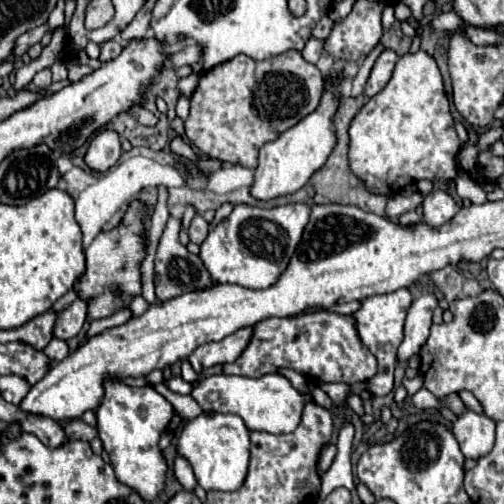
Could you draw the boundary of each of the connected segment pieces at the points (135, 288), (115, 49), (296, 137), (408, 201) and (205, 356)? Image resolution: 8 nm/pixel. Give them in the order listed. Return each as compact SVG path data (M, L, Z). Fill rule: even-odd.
M140 200L130 202L122 222L108 232L100 232L94 242L86 248L88 266L82 278L74 284L78 298L88 302L88 320L100 320L126 308L132 296L142 294L142 260L146 256L146 234L148 214Z
M108 40L100 46L100 62L106 62L106 60L112 60L114 56L118 56L118 52L122 52L122 44L118 40Z
M330 90L324 92L316 112L302 118L294 128L286 130L274 142L268 142L260 148L260 158L258 158L258 166L254 170L254 182L250 188L250 194L256 200L266 202L278 196L288 196L300 190L310 180L310 176L318 168L322 168L322 164L326 162L326 156L330 156L330 148L334 148L332 116L334 116L334 108L338 108L338 100L334 100L334 96L336 94Z
M418 192L414 196L402 196L402 194L390 196L388 204L386 204L386 214L390 214L390 218L396 220L396 218L400 218L400 214L414 210L420 202L422 202L422 194L418 194Z
M246 326L226 336L220 342L208 342L208 344L198 346L190 354L192 368L200 374L202 368L210 368L214 364L224 364L224 362L234 362L242 354L242 350L248 346L252 332L254 332L254 326Z

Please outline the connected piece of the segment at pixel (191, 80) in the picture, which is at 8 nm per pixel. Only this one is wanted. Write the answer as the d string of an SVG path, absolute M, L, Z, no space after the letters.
M194 72L194 74L190 74L190 76L186 76L186 78L182 78L182 80L178 82L178 90L180 90L182 94L192 94L194 88L196 88L196 84L198 84L198 80L200 80L200 76Z

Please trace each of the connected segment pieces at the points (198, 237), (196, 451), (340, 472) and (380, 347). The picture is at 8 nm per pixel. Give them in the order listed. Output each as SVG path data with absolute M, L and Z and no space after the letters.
M196 214L190 228L188 228L188 234L190 234L190 242L202 244L204 238L208 236L208 222L200 214Z
M216 414L216 416L198 416L190 420L180 438L178 454L188 460L198 484L204 490L238 490L244 484L250 458L250 432L244 426L242 418L234 414Z
M344 422L340 428L340 438L338 438L338 454L328 468L328 472L322 474L322 488L320 488L320 500L326 498L332 492L332 482L338 482L340 486L354 490L356 484L352 480L352 466L350 466L350 446L352 446L352 436L354 428L350 422Z
M400 288L400 290L390 292L390 294L364 298L360 308L352 314L362 344L378 358L378 372L368 382L368 392L374 394L374 396L386 396L392 390L396 350L398 350L398 344L402 342L402 336L404 336L402 328L404 328L404 318L406 318L406 312L408 312L410 304L412 304L412 296L410 296L408 288Z

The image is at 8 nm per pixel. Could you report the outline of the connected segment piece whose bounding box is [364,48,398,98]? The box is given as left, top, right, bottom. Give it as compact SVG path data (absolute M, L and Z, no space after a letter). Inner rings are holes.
M386 48L386 50L378 56L378 60L376 60L372 72L370 72L370 78L368 78L366 86L364 86L364 94L366 94L368 98L372 98L374 94L378 94L378 92L388 84L396 62L398 62L398 54L396 54L394 50L388 50L388 48Z

